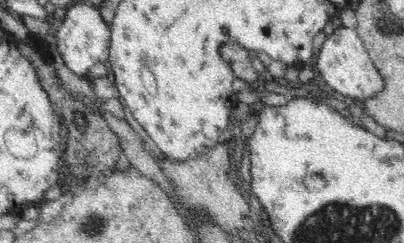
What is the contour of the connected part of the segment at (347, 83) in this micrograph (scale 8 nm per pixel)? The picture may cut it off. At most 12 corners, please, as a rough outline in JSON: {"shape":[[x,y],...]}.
{"shape":[[355,28],[317,55],[329,92],[358,103],[384,84]]}

